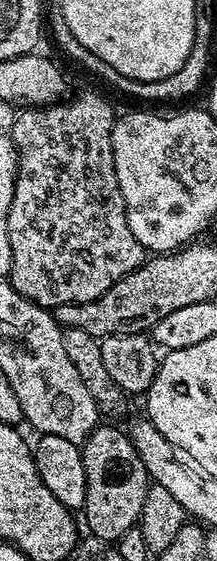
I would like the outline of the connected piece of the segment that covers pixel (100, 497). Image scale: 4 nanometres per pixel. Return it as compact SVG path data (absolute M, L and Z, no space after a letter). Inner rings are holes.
M100 425L81 446L87 486L81 515L87 518L86 530L99 539L118 541L129 528L138 524L141 517L141 505L145 505L149 486L147 470L126 430Z

